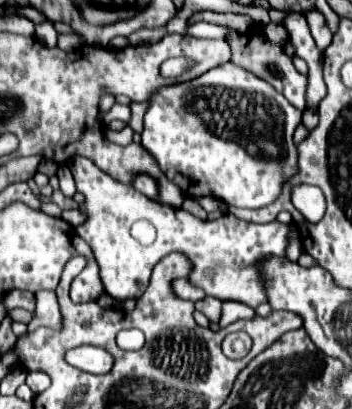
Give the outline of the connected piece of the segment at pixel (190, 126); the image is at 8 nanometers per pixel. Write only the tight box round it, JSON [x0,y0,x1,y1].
[143,63,301,209]

